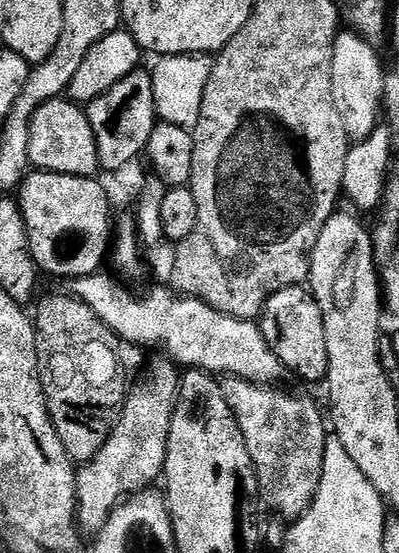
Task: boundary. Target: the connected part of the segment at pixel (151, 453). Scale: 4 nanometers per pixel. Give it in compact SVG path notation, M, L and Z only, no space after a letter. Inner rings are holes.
M160 358L149 368L149 377L125 397L125 406L107 438L103 450L88 464L80 465L77 473L77 523L82 533L96 534L121 501L146 491L162 479L167 454L167 438L171 418L181 388L178 365Z

